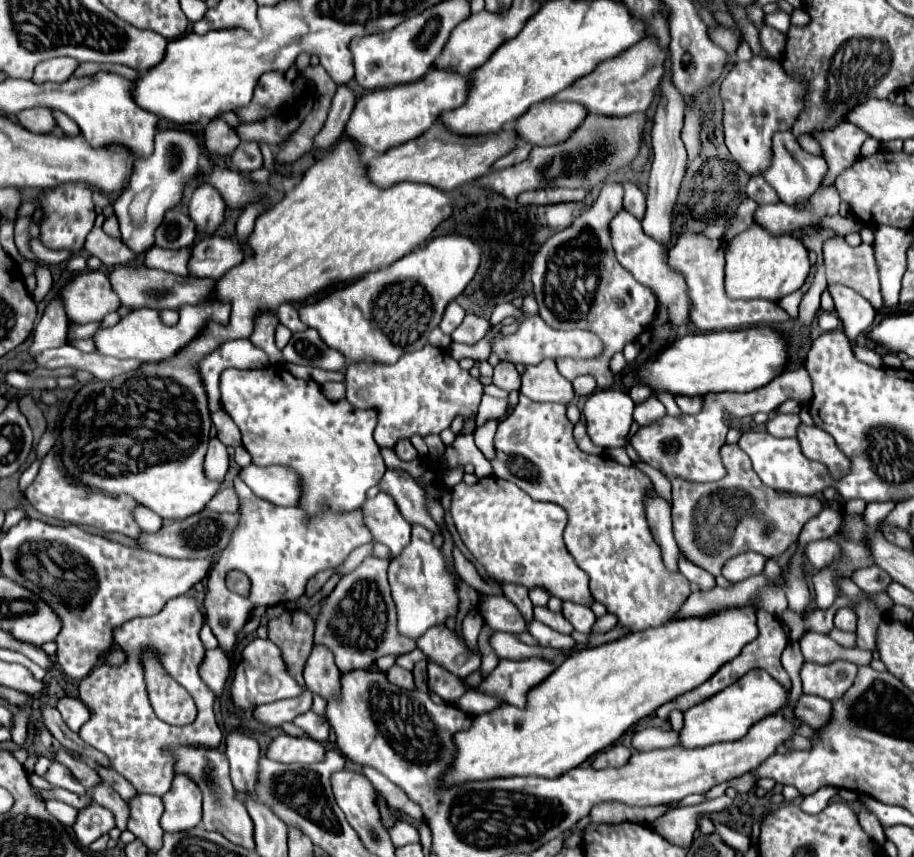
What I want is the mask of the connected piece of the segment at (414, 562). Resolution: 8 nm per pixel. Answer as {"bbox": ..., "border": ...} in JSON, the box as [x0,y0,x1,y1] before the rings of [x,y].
{"bbox":[389,526,459,640],"border":[[[411,526],[411,542],[401,550],[399,558],[389,564],[389,584],[393,600],[397,606],[399,632],[413,640],[421,638],[429,628],[441,626],[447,618],[457,616],[459,596],[457,596],[459,578],[449,570],[449,562],[441,550],[433,544],[433,532],[425,526]]]}

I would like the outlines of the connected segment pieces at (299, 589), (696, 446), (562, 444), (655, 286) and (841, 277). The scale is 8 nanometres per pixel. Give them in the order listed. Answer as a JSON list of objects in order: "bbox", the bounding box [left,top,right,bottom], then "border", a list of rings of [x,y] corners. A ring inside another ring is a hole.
[{"bbox":[205,478,371,652],"border":[[[235,478],[235,490],[241,498],[241,530],[233,534],[229,546],[213,564],[205,596],[207,624],[225,652],[235,646],[235,636],[251,618],[253,608],[297,600],[305,594],[311,576],[339,566],[357,546],[371,542],[371,534],[365,530],[359,510],[339,514],[323,510],[321,514],[307,516],[301,508],[279,508],[255,496],[241,478]],[[229,570],[243,570],[251,578],[251,594],[247,598],[227,590],[225,576]]]},{"bbox":[631,368,813,482],"border":[[[797,368],[793,372],[785,372],[777,376],[767,386],[737,394],[737,392],[717,392],[703,396],[703,408],[699,414],[681,414],[681,416],[663,416],[649,426],[641,426],[637,434],[631,438],[631,446],[639,454],[639,458],[663,472],[667,478],[681,478],[689,482],[713,482],[721,480],[727,472],[721,462],[719,448],[725,444],[725,436],[729,424],[733,420],[741,420],[745,416],[753,416],[757,412],[773,412],[785,400],[797,400],[799,404],[807,404],[813,398],[811,376],[805,368]]]},{"bbox":[491,394,691,632],"border":[[[519,394],[517,408],[499,420],[495,450],[497,456],[493,458],[491,466],[497,478],[515,482],[533,500],[553,502],[567,512],[569,520],[563,532],[565,546],[575,564],[589,576],[593,600],[601,602],[607,612],[617,616],[617,626],[621,626],[625,632],[639,632],[651,626],[661,626],[675,616],[675,612],[689,598],[691,584],[683,574],[665,568],[661,550],[651,536],[645,520],[643,500],[645,494],[653,492],[653,484],[649,478],[645,478],[645,474],[641,474],[635,466],[621,466],[611,458],[607,460],[603,456],[581,452],[573,438],[573,424],[565,416],[565,404],[529,402],[529,398],[523,394]]]},{"bbox":[611,212,691,326],"border":[[[621,212],[613,218],[611,222],[611,240],[613,240],[613,248],[615,248],[615,256],[619,260],[619,264],[629,270],[633,274],[633,278],[637,282],[641,282],[643,286],[647,286],[659,300],[659,304],[663,304],[669,312],[669,322],[675,326],[683,326],[689,322],[689,310],[691,310],[691,300],[687,294],[687,286],[681,274],[677,274],[677,270],[673,270],[667,264],[667,250],[661,242],[657,242],[655,238],[647,236],[641,230],[641,222],[637,218],[633,218],[629,212]]]},{"bbox":[823,236,883,310],"border":[[[833,236],[823,244],[823,260],[825,260],[825,268],[827,268],[827,282],[837,282],[847,288],[853,288],[865,300],[869,300],[875,310],[883,308],[883,298],[879,292],[879,272],[877,272],[873,246],[861,244],[857,248],[851,248],[843,236]]]}]

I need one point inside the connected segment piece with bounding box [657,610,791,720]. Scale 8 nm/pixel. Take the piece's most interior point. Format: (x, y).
(764, 652)

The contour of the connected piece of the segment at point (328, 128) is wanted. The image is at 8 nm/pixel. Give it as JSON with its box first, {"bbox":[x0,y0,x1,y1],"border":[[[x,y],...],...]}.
{"bbox":[313,84,355,150],"border":[[[341,84],[335,98],[333,98],[333,104],[331,104],[331,110],[329,110],[329,118],[323,126],[323,130],[315,136],[315,142],[313,142],[313,150],[321,150],[321,148],[331,148],[335,144],[335,140],[341,138],[343,130],[345,130],[345,124],[351,116],[351,110],[355,106],[355,96],[353,96],[353,90],[349,90],[349,86]]]}

